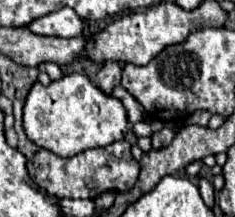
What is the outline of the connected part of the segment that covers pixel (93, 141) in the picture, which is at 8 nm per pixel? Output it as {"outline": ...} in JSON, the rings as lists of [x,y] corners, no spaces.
{"outline":[[[70,73],[50,85],[32,85],[24,105],[24,131],[38,147],[60,157],[74,157],[82,151],[124,139],[130,131],[130,123],[124,105],[116,97],[100,91],[86,75]]]}

